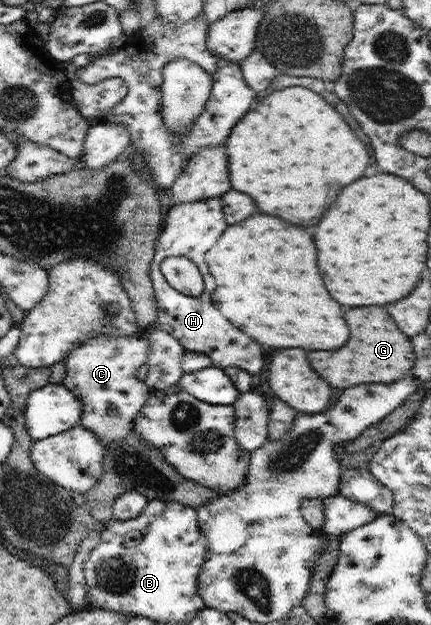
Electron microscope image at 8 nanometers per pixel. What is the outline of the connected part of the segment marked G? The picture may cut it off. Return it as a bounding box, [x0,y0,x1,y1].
[309,305,415,389]

